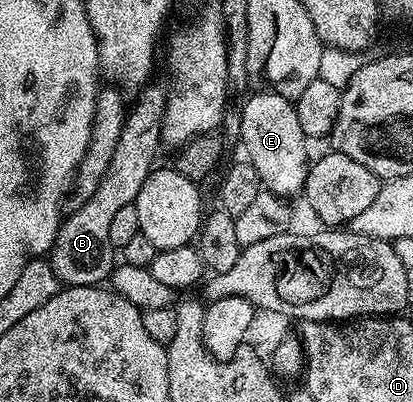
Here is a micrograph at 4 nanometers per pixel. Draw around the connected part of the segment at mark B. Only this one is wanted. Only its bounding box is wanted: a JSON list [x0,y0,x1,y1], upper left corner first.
[48,81,167,287]

